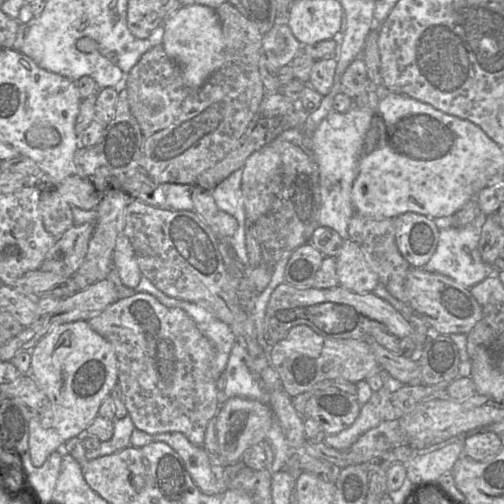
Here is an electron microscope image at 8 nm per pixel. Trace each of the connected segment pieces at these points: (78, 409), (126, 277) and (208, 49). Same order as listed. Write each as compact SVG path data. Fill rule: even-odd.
M78 320L54 326L33 348L30 375L47 398L48 405L29 422L29 454L35 467L40 467L55 451L61 450L64 443L83 434L98 416L103 400L117 385L117 358L112 345L95 332L87 321Z
M119 235L113 253L112 267L117 270L122 283L129 288L136 288L142 274L139 269L134 249L129 238Z
M196 3L188 6L182 5L162 26L165 32L161 46L166 54L178 64L187 85L195 88L201 87L223 63L224 38L215 9Z

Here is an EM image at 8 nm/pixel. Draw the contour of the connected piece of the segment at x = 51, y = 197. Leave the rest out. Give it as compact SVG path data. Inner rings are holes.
M56 189L40 193L39 207L45 229L56 239L75 225L72 206Z

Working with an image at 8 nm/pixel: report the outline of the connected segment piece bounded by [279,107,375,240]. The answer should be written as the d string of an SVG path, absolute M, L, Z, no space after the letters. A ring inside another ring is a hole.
M358 107L345 113L331 111L311 134L302 128L290 128L279 135L280 140L291 142L310 152L320 179L319 224L333 229L343 240L348 239L348 224L355 214L351 199L352 186L358 175L365 138L374 114L375 112Z

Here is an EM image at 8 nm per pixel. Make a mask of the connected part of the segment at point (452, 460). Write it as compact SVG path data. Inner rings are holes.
M456 436L439 450L424 455L418 455L405 463L407 479L414 487L438 483L438 479L451 472L456 462L463 456L464 439L466 436Z

